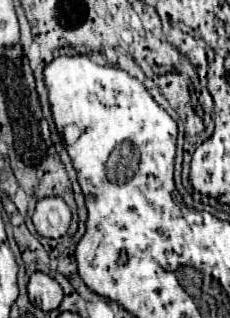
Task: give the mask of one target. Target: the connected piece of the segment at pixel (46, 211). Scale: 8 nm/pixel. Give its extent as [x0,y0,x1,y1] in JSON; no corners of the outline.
[33,197,71,239]

